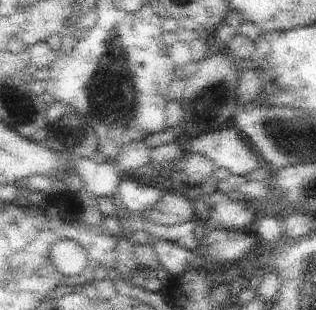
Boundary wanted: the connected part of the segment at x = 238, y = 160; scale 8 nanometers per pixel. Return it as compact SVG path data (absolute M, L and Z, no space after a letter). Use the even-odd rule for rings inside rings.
M232 123L193 138L182 137L181 143L188 153L205 155L217 168L225 167L239 176L248 175L263 164Z

